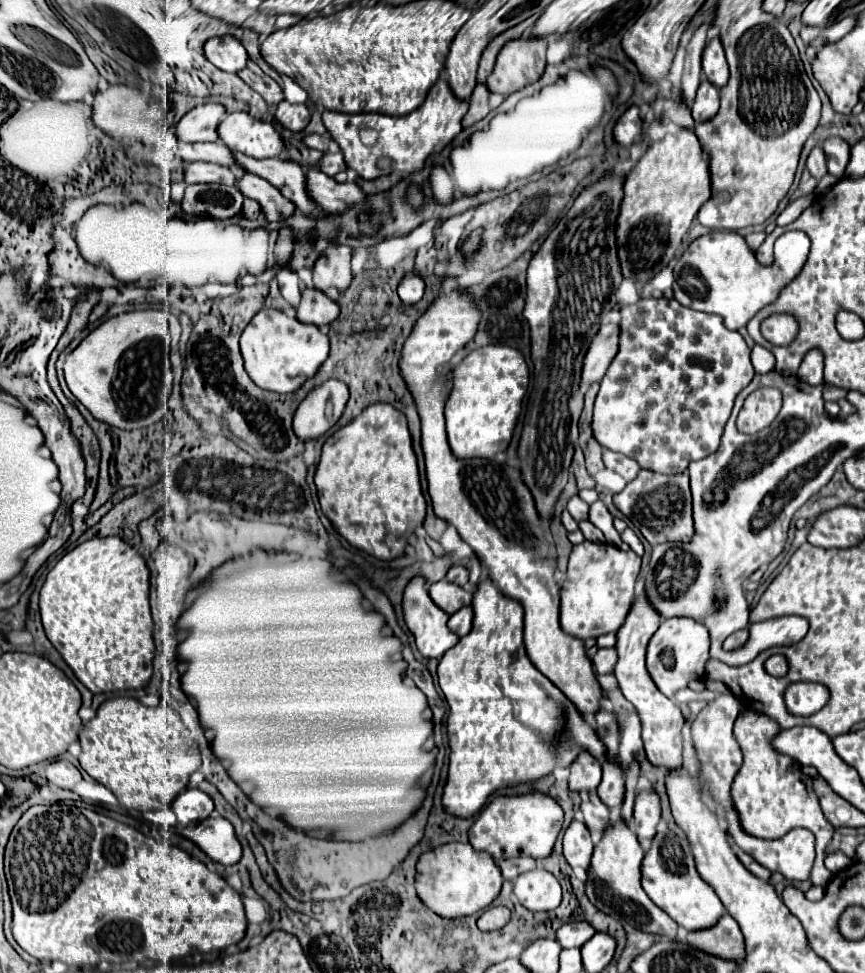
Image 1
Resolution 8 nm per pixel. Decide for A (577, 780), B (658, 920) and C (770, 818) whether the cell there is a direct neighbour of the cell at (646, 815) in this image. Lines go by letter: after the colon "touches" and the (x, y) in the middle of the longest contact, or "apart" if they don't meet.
A: apart
B: touches (637, 838)
C: apart

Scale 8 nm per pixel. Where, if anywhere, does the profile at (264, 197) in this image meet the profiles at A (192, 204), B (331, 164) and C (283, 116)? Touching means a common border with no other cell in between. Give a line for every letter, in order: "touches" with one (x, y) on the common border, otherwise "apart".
A: touches (240, 191)
B: apart
C: apart

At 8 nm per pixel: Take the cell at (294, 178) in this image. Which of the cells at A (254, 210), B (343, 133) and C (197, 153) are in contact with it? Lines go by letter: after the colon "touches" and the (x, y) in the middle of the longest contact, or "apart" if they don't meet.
A: apart
B: apart
C: touches (236, 164)

